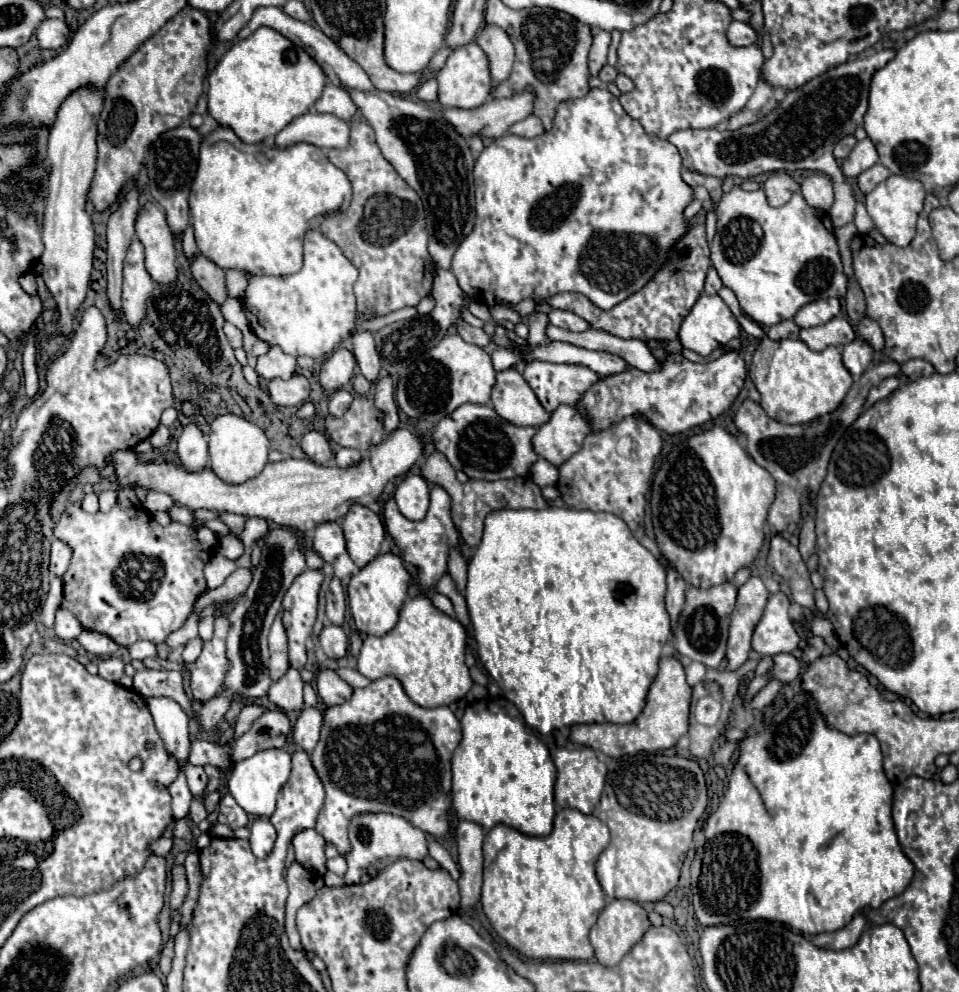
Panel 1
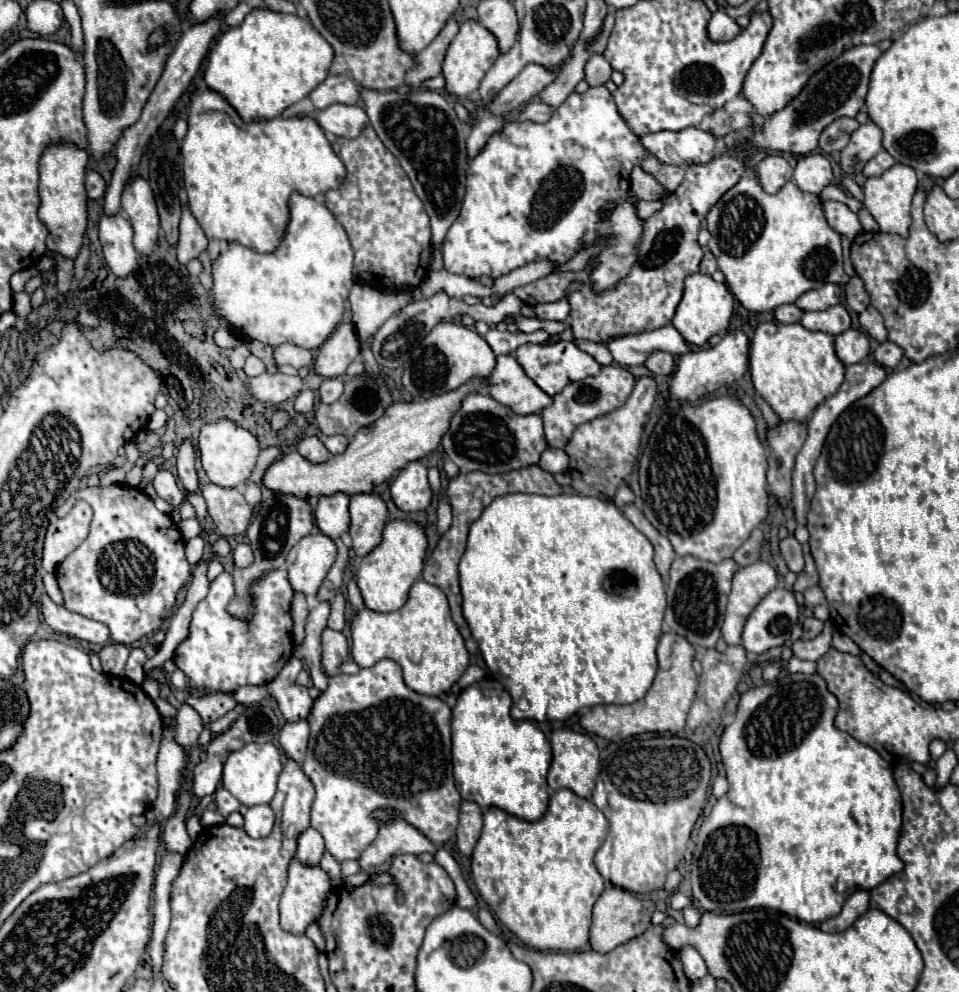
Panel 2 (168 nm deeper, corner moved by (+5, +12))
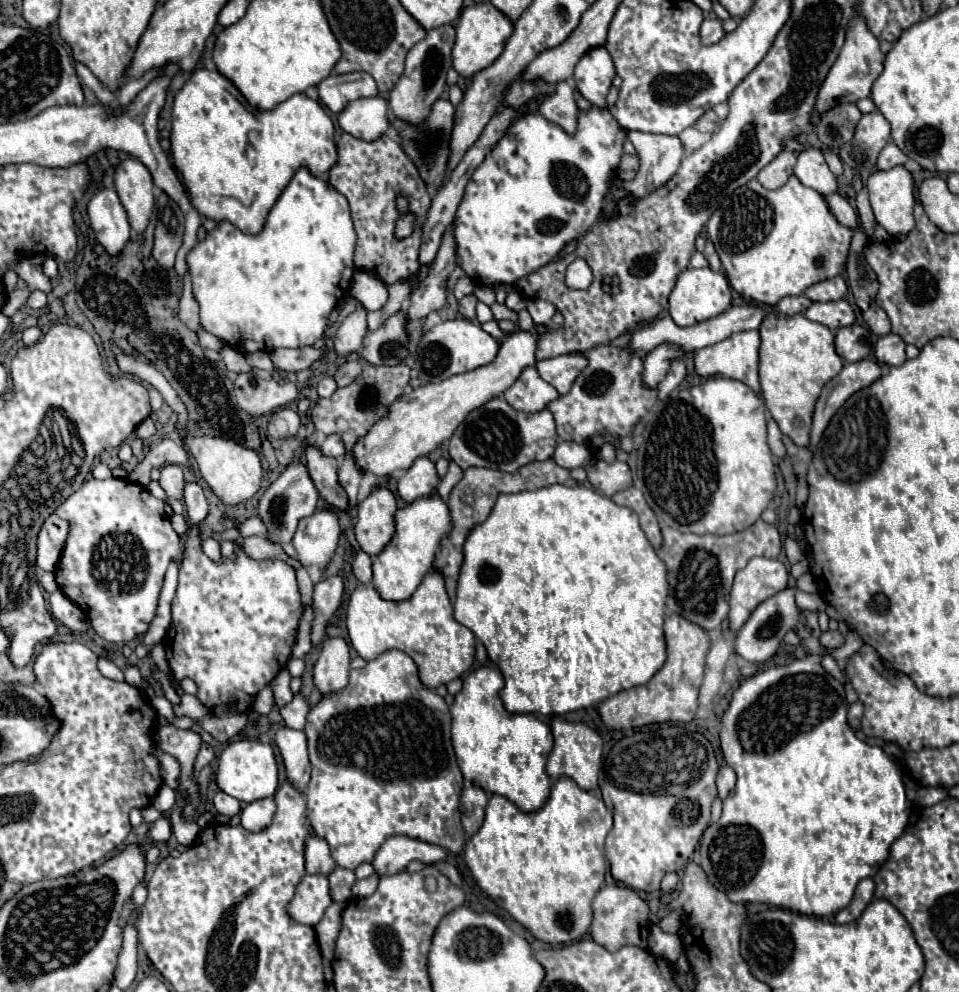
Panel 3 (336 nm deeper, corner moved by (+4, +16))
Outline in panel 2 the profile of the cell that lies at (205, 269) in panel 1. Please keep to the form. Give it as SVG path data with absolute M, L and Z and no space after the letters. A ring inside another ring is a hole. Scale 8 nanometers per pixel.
M183 206L181 226L179 226L179 242L177 242L177 258L181 264L187 264L191 258L199 258L201 252L207 250L207 238L189 212L189 208Z

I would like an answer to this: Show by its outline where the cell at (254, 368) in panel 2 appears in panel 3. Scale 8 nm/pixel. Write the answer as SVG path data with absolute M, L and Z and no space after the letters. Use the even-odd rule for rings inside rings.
M222 346L220 348L220 358L222 358L224 366L228 370L232 370L232 372L238 372L238 374L240 372L252 372L252 366L246 362L246 358L240 352L232 350L230 346Z

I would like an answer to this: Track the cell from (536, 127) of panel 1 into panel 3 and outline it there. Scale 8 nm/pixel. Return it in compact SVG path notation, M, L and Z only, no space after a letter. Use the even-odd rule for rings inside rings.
M558 82L554 96L546 98L540 104L540 114L550 122L562 126L568 134L576 132L576 118L578 118L578 104L574 98L574 88L568 82Z

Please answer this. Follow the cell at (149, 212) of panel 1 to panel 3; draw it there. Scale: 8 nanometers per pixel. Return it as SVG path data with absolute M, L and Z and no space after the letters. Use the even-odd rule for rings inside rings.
M136 158L122 160L114 170L114 188L126 208L132 230L142 234L154 210L154 184L148 168Z

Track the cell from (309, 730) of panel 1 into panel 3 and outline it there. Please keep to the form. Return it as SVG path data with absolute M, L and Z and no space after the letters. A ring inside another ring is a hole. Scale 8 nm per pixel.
M282 728L276 732L276 746L284 760L288 782L304 792L310 780L310 760L306 752L306 734L292 728Z

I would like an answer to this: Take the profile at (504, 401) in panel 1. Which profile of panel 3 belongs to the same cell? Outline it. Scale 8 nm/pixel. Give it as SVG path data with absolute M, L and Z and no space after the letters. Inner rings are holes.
M528 366L520 378L504 392L504 400L522 412L540 412L558 398L558 392L540 378L534 366Z

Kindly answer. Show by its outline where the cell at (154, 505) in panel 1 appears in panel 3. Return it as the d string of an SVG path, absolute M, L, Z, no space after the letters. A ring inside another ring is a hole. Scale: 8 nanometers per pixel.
M164 466L160 470L160 486L164 488L166 496L182 500L182 490L184 490L184 472L180 466Z

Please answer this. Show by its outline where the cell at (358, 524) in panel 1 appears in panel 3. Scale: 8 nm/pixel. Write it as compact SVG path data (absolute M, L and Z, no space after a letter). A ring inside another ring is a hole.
M376 488L358 504L356 540L368 556L378 556L392 540L396 498L388 488Z

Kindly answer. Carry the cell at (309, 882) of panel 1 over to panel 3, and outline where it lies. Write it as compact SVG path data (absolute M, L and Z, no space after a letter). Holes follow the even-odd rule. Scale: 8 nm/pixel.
M304 876L298 884L294 900L288 904L288 914L308 926L316 926L326 908L332 904L330 898L330 886L326 876Z

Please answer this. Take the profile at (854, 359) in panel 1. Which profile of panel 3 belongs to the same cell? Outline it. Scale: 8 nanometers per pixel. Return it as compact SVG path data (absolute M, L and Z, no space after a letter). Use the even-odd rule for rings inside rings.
M860 324L836 332L836 352L844 362L858 362L870 354L870 332Z

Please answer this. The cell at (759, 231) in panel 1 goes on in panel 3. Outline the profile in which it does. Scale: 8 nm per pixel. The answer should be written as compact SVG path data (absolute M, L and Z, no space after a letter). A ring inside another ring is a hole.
M790 176L790 180L778 190L766 190L758 180L750 180L722 202L722 206L708 220L706 230L708 238L716 246L730 286L738 294L768 306L774 306L784 296L804 294L808 286L838 276L844 270L844 256L848 256L854 234L852 228L842 226L836 220L826 204L826 198L816 190L806 188L796 176Z

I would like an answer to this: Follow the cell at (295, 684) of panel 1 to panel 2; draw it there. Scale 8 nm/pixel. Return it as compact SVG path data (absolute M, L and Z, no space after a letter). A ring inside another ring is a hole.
M291 656L291 660L283 666L279 676L275 676L275 680L265 684L269 696L277 700L277 706L287 722L307 718L313 706L313 700L309 698L307 688L295 684L295 678L301 668L303 668L303 662Z

